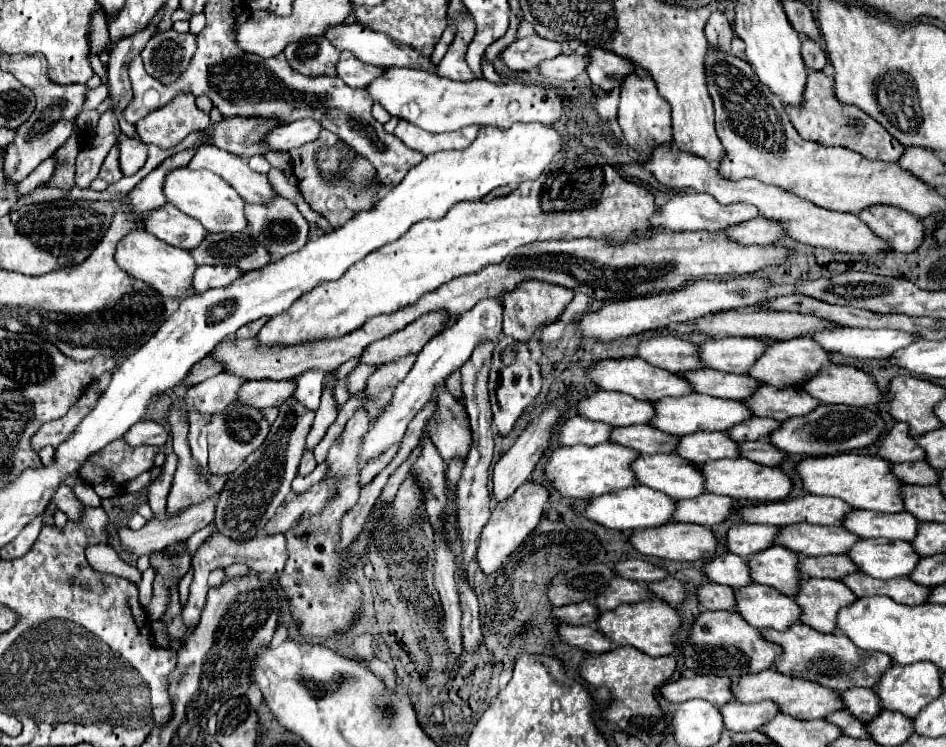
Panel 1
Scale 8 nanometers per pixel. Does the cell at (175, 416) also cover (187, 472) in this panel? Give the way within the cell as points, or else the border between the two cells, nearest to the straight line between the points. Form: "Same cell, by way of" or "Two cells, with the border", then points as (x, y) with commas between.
Same cell, by way of (180, 444)

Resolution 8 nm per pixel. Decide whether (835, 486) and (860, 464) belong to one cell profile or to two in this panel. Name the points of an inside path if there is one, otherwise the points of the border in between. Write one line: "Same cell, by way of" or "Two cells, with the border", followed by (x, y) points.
Same cell, by way of (839, 486)

